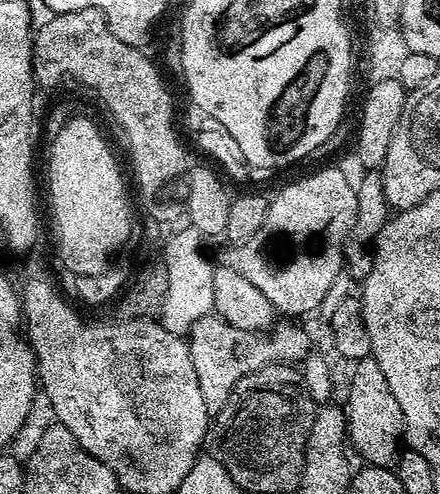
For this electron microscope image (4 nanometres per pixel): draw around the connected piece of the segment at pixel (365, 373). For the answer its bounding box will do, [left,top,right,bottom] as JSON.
[344,357,406,468]

